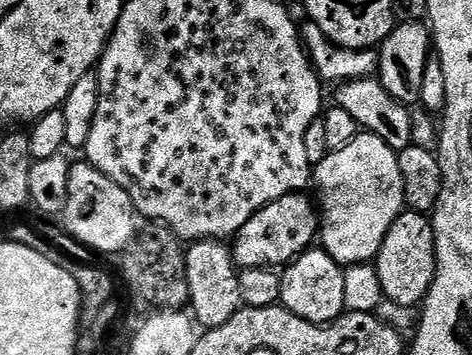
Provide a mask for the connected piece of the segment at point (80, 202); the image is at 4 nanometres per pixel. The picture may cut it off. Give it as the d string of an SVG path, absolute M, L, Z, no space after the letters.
M85 160L75 161L68 176L68 204L60 215L60 222L78 242L83 242L90 250L99 250L102 254L121 255L129 250L140 233L140 215L132 204L128 192L108 180L100 168Z

